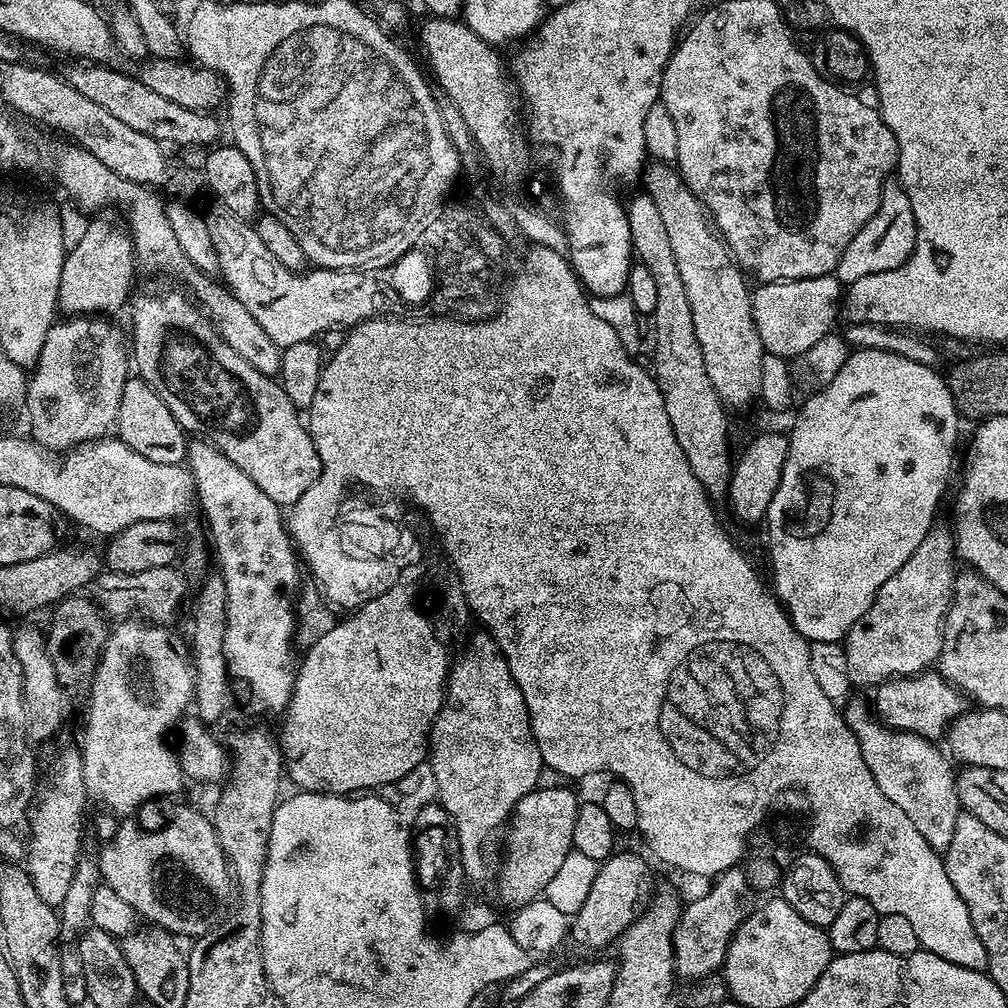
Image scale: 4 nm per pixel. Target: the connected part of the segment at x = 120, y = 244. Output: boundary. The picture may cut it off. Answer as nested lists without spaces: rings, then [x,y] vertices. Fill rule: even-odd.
[[[100,218],[89,219],[85,236],[78,238],[78,246],[67,249],[64,257],[56,302],[59,311],[68,316],[112,314],[108,312],[118,311],[124,303],[125,307],[133,295],[132,270],[137,263],[132,238],[119,223],[96,219]]]

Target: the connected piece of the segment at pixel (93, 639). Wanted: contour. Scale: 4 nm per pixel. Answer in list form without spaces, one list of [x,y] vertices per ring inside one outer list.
[[[74,594],[59,601],[53,609],[50,630],[47,629],[48,652],[54,662],[55,676],[61,687],[87,683],[94,673],[110,631],[107,619],[95,601]]]

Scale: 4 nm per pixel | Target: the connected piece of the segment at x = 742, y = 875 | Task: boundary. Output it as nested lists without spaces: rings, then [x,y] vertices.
[[[743,867],[727,868],[719,876],[715,877],[712,889],[705,896],[692,900],[683,905],[680,917],[676,923],[676,929],[672,935],[674,946],[674,966],[676,975],[684,982],[700,980],[704,976],[719,973],[724,966],[724,959],[728,953],[730,942],[742,926],[742,922],[748,917],[748,913],[754,907],[750,887],[750,876]]]

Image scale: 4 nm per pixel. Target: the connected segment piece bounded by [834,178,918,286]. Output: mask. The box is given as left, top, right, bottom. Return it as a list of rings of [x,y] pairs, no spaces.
[[[889,178],[885,180],[880,191],[878,210],[874,210],[870,222],[866,222],[866,226],[862,226],[862,230],[858,230],[854,238],[850,238],[850,246],[842,250],[842,258],[838,262],[834,275],[841,285],[847,286],[858,282],[858,278],[877,276],[886,270],[901,268],[917,248],[916,223],[910,198],[899,179]]]

